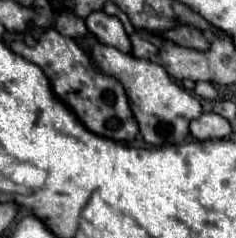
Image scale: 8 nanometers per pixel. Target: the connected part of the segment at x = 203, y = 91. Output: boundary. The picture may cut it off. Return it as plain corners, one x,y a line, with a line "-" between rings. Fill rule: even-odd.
198,81
195,83
194,92
201,98
216,100
218,97
218,92
214,85
206,81

